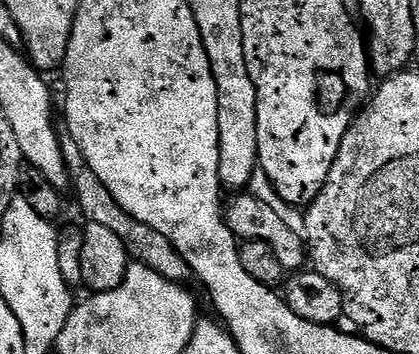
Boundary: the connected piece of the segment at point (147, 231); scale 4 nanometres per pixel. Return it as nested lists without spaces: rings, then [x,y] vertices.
[[[70,136],[64,137],[62,144],[67,175],[71,177],[70,189],[75,190],[75,198],[79,201],[80,212],[88,214],[86,217],[90,221],[105,224],[105,228],[117,232],[117,236],[121,236],[121,244],[125,244],[128,255],[132,259],[153,268],[155,272],[165,276],[171,282],[186,283],[188,281],[186,278],[190,279],[192,273],[189,264],[179,254],[179,250],[173,248],[173,244],[169,244],[169,240],[165,240],[165,236],[161,236],[161,232],[153,232],[153,228],[149,228],[149,224],[141,224],[141,220],[133,220],[133,216],[129,216],[119,207],[117,200],[113,200],[113,196],[109,196],[109,188],[105,188],[105,184],[101,184],[101,180],[97,180],[97,176],[93,176],[93,168],[89,168],[89,164],[85,164],[85,156],[81,156],[81,148],[77,148],[77,144]]]

